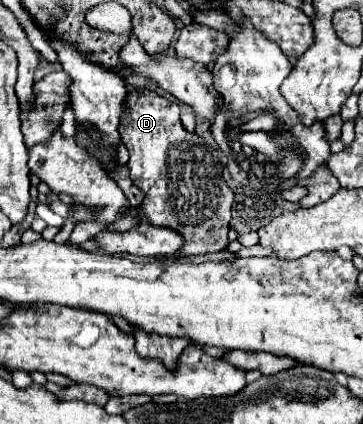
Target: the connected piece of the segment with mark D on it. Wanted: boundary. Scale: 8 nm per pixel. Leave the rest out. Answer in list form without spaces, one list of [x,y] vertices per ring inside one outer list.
[[[138,88],[138,90],[128,92],[128,96],[126,96],[126,108],[124,108],[122,118],[120,118],[120,138],[122,138],[122,142],[126,144],[128,152],[130,152],[130,160],[128,160],[128,166],[130,166],[130,178],[132,178],[132,182],[134,182],[134,184],[146,194],[144,204],[142,204],[142,212],[144,212],[144,216],[146,216],[154,226],[166,226],[166,228],[174,228],[174,230],[178,230],[178,232],[186,238],[186,244],[184,244],[184,248],[180,250],[184,256],[224,250],[224,248],[228,246],[228,224],[230,224],[230,212],[232,212],[234,194],[232,194],[232,190],[226,186],[226,180],[222,178],[222,170],[224,170],[224,168],[222,168],[222,160],[220,160],[218,152],[212,150],[208,144],[204,144],[204,140],[202,140],[200,136],[190,134],[190,132],[184,130],[184,126],[182,126],[182,122],[180,122],[180,108],[178,108],[178,104],[172,102],[172,100],[168,100],[168,98],[164,98],[164,96],[160,96],[160,94],[154,92],[154,90],[142,90],[142,88]]]

